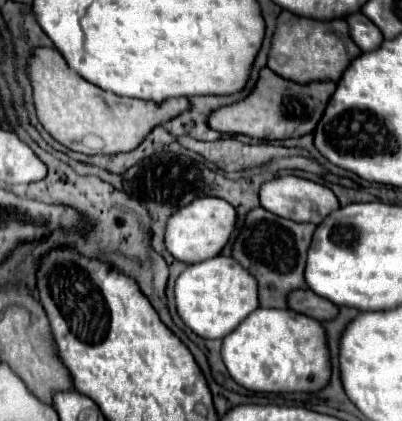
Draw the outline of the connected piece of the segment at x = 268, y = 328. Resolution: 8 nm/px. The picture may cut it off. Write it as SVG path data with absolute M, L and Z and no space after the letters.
M256 308L222 340L222 360L232 380L252 392L316 392L330 378L322 324L294 310Z

